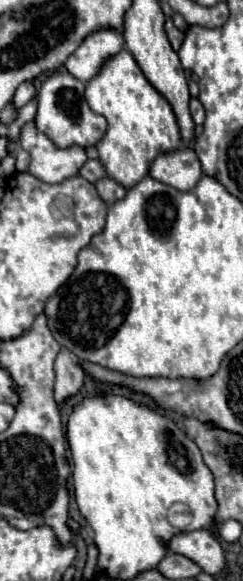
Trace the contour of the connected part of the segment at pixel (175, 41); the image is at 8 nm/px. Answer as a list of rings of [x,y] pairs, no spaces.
[[[166,18],[164,28],[166,28],[166,34],[168,34],[168,40],[170,40],[172,48],[174,48],[174,50],[178,50],[178,48],[180,48],[180,44],[182,44],[182,40],[184,40],[184,34],[182,34],[174,24],[172,24],[172,18]]]

